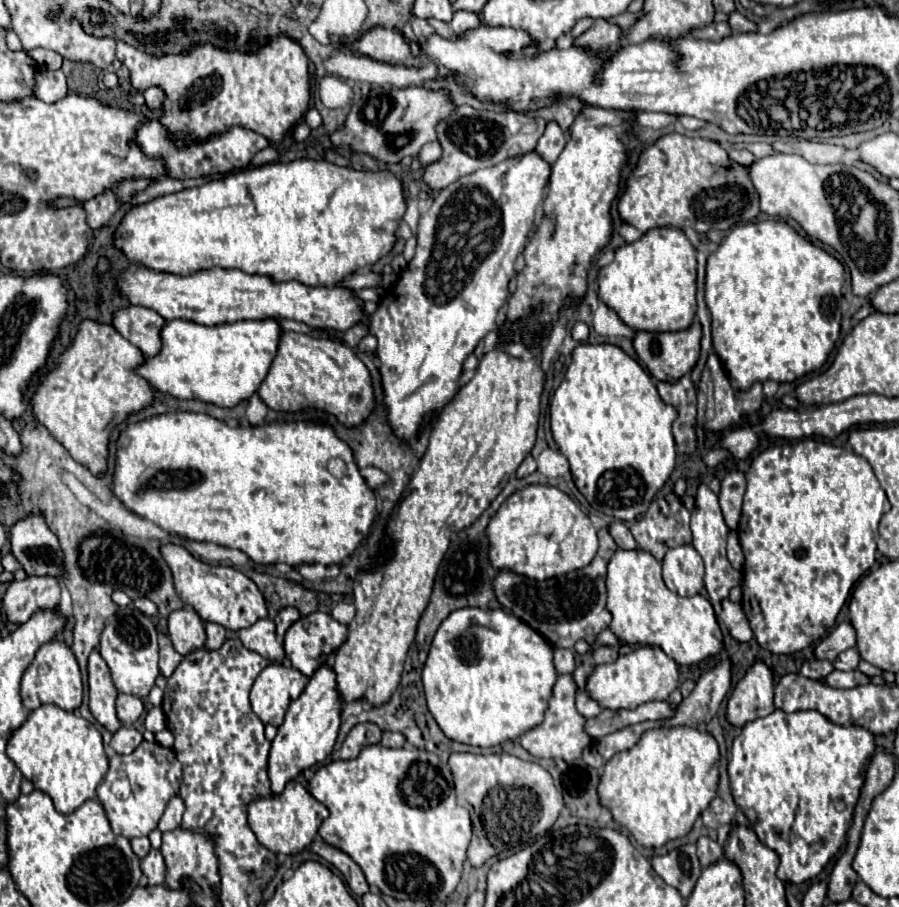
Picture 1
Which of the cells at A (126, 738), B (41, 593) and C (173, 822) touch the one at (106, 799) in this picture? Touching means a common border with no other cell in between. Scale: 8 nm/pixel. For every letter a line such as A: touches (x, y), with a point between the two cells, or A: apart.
A: touches (131, 752)
B: apart
C: touches (165, 808)

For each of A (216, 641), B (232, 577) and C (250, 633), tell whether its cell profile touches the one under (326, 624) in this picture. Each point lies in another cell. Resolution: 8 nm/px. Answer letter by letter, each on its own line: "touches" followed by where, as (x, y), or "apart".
A: apart
B: apart
C: touches (284, 649)

